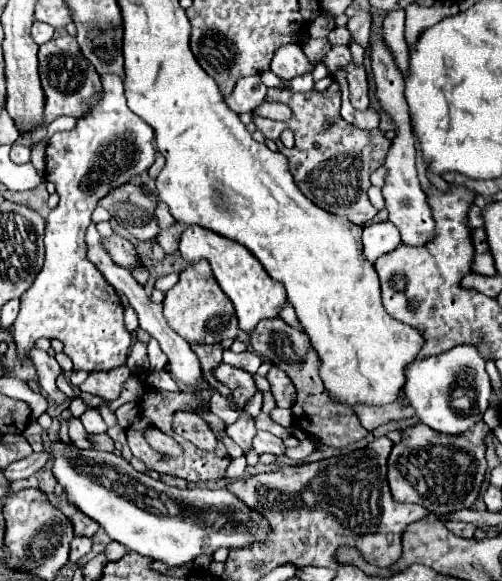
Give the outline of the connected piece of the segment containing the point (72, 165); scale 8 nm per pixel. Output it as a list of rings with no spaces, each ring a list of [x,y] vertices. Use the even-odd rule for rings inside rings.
[[[104,74],[102,76],[102,98],[98,104],[90,106],[84,116],[78,118],[74,130],[70,132],[56,132],[48,144],[46,144],[46,180],[56,186],[56,192],[60,196],[60,204],[48,214],[46,222],[46,260],[36,276],[34,284],[22,294],[22,306],[20,314],[12,326],[16,352],[18,356],[26,358],[26,352],[32,348],[32,344],[42,338],[58,338],[70,360],[74,362],[74,370],[86,370],[86,372],[108,372],[122,364],[126,364],[128,350],[132,344],[132,336],[124,328],[124,308],[122,302],[108,286],[104,276],[84,258],[84,230],[90,226],[90,216],[98,202],[116,190],[122,184],[128,184],[134,176],[140,176],[154,164],[156,148],[154,148],[154,130],[148,122],[144,122],[140,116],[136,116],[132,110],[128,110],[126,98],[124,98],[124,86],[122,78],[116,74]]]

